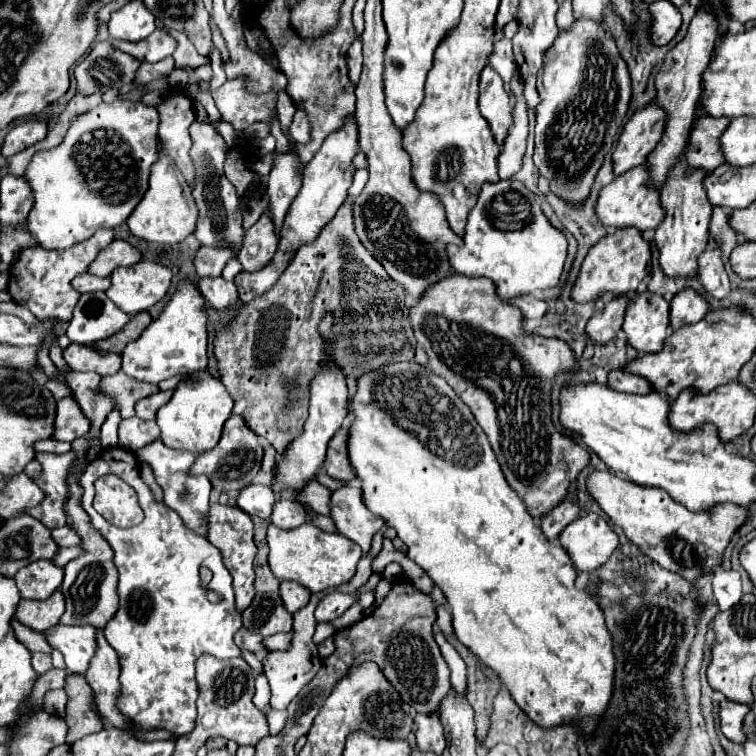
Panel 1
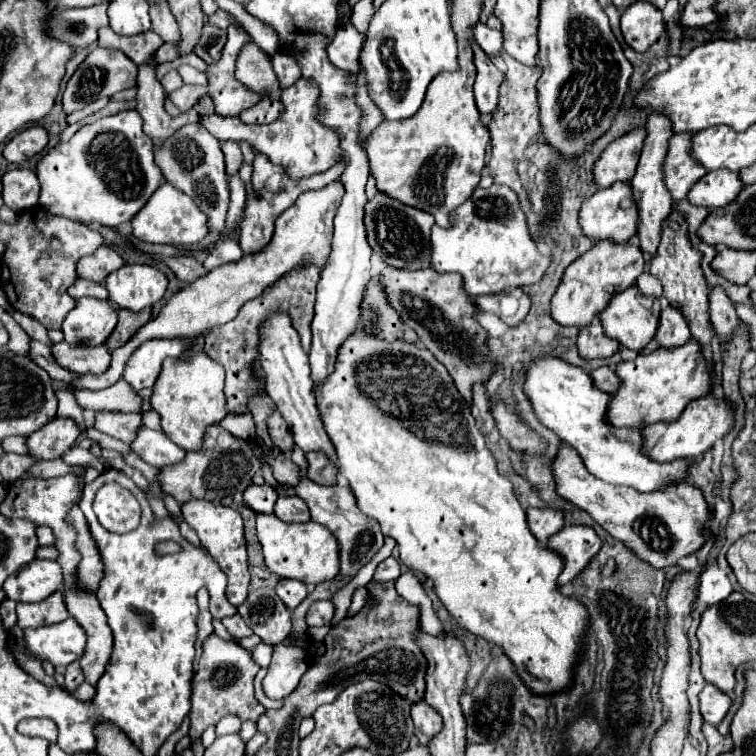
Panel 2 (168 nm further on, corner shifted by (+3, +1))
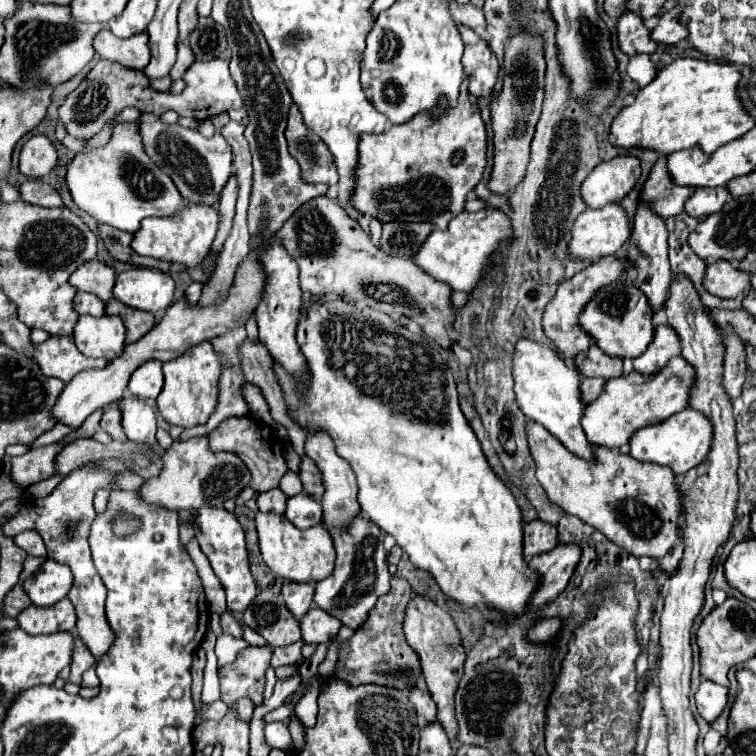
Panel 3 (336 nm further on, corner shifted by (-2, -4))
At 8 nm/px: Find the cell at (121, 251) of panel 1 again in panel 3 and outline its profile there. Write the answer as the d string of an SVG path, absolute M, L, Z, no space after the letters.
M91 260L81 264L69 278L69 282L83 292L93 292L97 294L103 302L107 302L113 294L113 284L115 284L115 270L101 260Z

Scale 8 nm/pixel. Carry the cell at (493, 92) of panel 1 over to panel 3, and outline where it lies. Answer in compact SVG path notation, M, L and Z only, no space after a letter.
M459 26L459 32L465 44L465 54L463 54L465 74L471 76L469 92L475 98L491 96L499 76L499 62L495 54L481 42L481 38L471 28Z

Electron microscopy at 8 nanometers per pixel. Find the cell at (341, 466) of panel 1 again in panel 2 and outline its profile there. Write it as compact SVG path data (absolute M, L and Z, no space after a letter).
M306 453L306 461L308 461L308 471L306 477L318 485L334 485L336 483L336 473L338 467L334 463L330 463L328 457L320 455L320 453Z

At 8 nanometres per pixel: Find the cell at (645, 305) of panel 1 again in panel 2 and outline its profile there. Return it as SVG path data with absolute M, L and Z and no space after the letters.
M636 285L614 295L606 305L606 309L598 313L604 327L604 335L610 339L616 339L622 347L628 347L634 351L642 351L654 339L656 327L658 327L658 315L660 315L660 301L656 297L644 297Z

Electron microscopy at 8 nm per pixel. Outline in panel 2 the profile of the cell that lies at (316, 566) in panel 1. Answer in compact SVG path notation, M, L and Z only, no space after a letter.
M258 515L256 531L266 567L278 577L298 579L310 585L332 581L338 575L338 543L334 543L334 535L330 535L320 523L284 523L276 515Z

